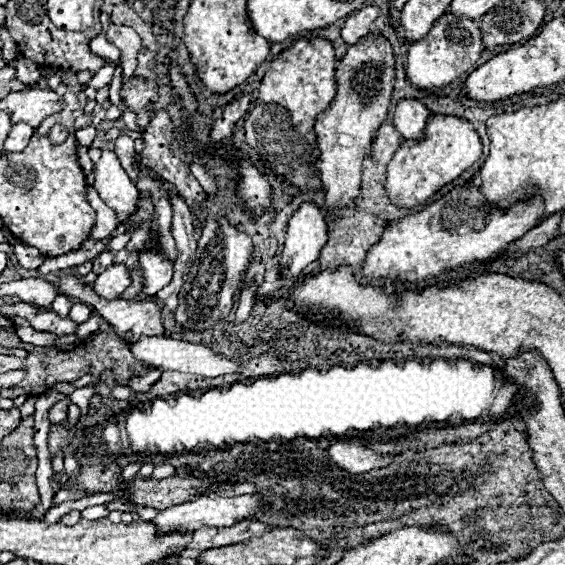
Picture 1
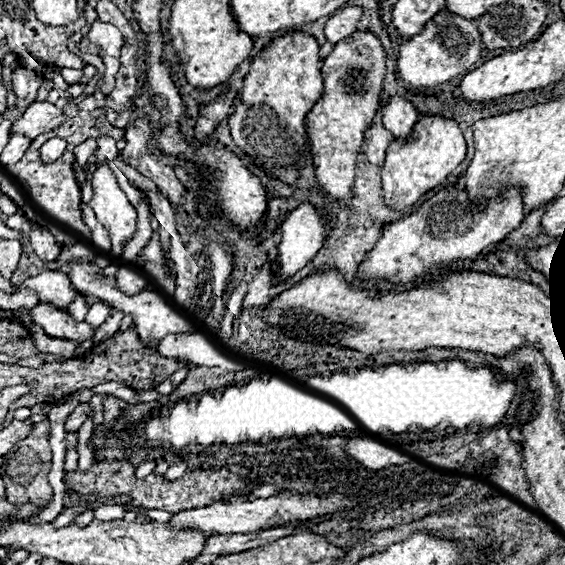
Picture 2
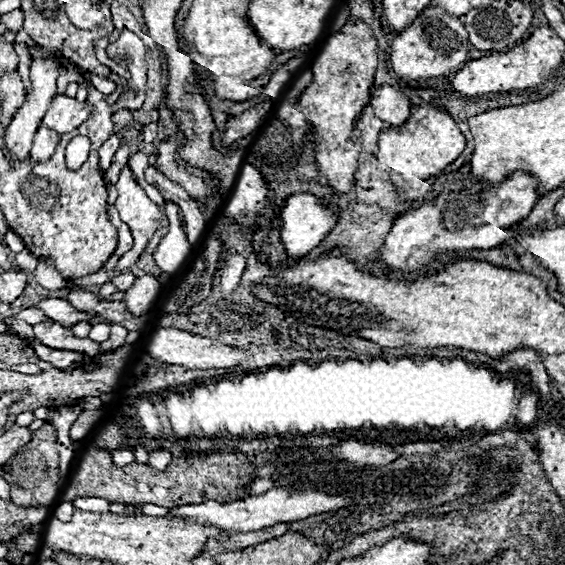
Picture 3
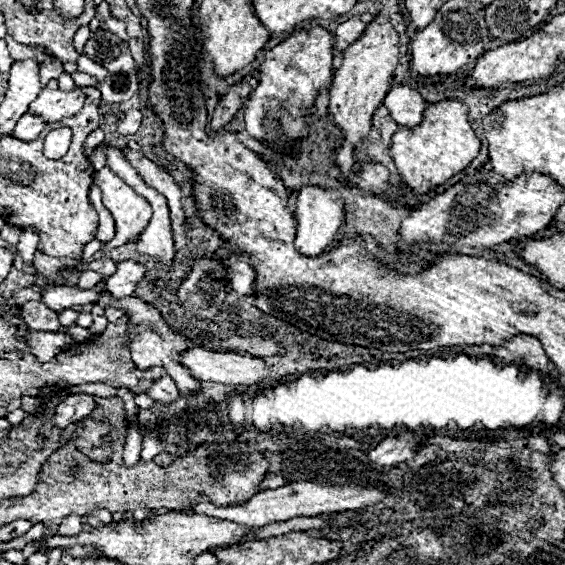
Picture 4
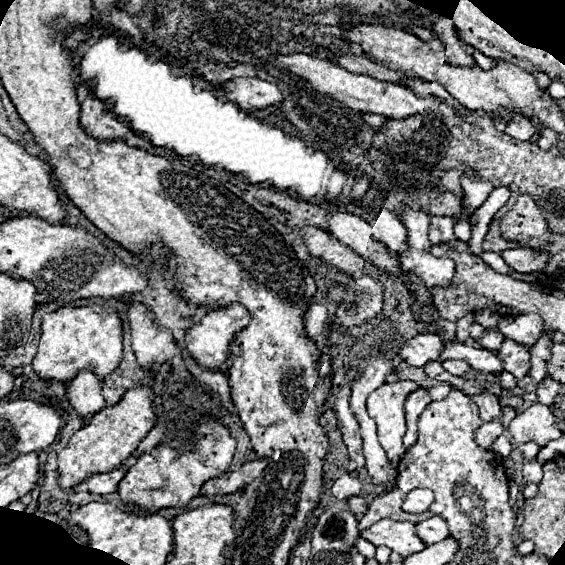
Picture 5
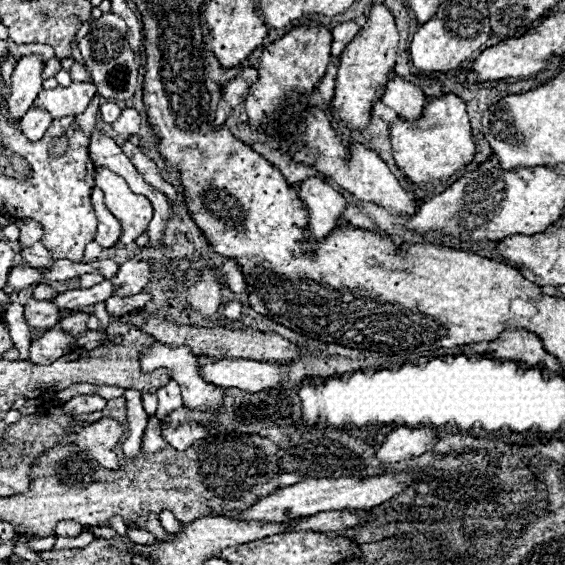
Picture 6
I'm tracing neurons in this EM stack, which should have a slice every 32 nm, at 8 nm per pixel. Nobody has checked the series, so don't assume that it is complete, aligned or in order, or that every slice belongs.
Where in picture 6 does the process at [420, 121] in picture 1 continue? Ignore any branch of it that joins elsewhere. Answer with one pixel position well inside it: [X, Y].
[407, 99]

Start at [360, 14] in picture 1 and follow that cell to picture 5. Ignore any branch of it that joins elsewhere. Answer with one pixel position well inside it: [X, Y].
[107, 483]

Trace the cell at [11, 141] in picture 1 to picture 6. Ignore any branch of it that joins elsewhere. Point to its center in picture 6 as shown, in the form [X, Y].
[36, 122]

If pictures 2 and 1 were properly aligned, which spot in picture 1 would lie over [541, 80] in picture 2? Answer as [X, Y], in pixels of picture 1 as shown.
[545, 75]

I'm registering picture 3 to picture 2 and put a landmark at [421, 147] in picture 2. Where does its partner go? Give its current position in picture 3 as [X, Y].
[417, 139]

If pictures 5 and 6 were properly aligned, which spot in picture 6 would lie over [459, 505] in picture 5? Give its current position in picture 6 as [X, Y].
[20, 159]

